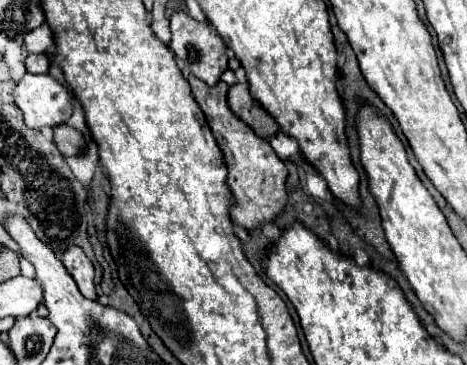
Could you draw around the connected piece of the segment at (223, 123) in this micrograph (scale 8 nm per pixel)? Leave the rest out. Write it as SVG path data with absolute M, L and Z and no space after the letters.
M192 74L188 76L188 82L190 82L192 94L194 94L196 102L200 104L202 112L206 114L206 122L212 128L212 134L214 134L214 138L216 138L216 142L226 158L226 166L228 166L228 180L226 182L236 198L236 204L230 210L232 220L248 232L254 232L256 228L262 228L268 222L274 222L276 216L288 204L288 192L286 192L288 170L286 170L284 162L276 156L276 152L272 150L268 140L258 138L252 132L252 128L244 126L244 122L238 120L230 112L228 102L226 102L226 94L228 94L226 84L224 84L224 88L218 88L218 86L210 88L202 80L194 78Z

